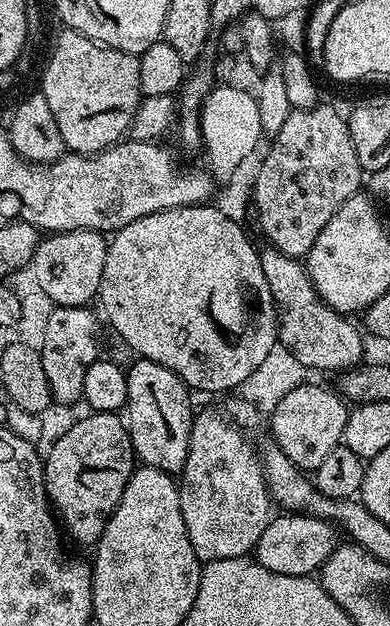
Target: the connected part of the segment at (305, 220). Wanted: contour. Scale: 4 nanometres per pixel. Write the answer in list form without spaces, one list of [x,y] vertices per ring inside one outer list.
[[[319,102],[312,108],[296,108],[288,114],[288,122],[273,133],[270,153],[257,175],[252,193],[252,212],[258,215],[258,228],[269,247],[288,256],[305,258],[312,250],[312,242],[320,238],[320,230],[328,226],[330,219],[348,202],[359,195],[364,184],[364,169],[356,158],[356,146],[352,146],[352,134],[347,117],[342,116],[330,104]]]

